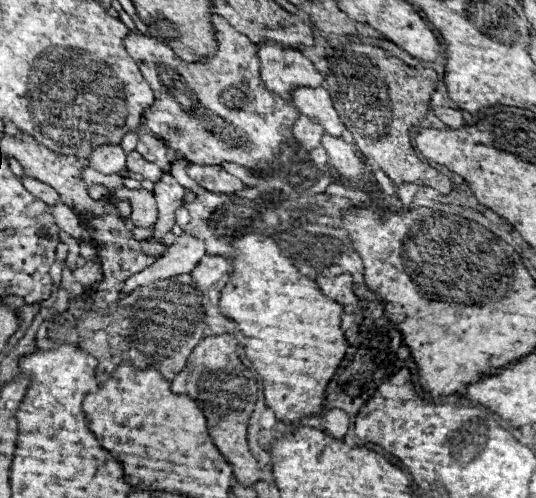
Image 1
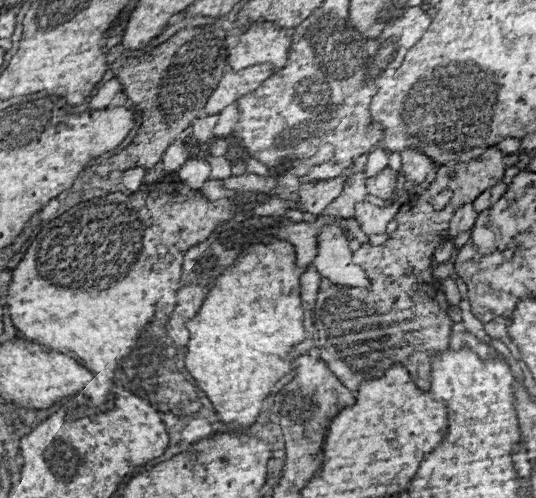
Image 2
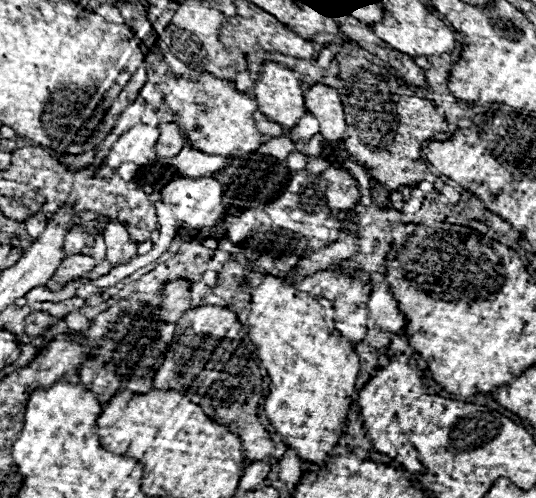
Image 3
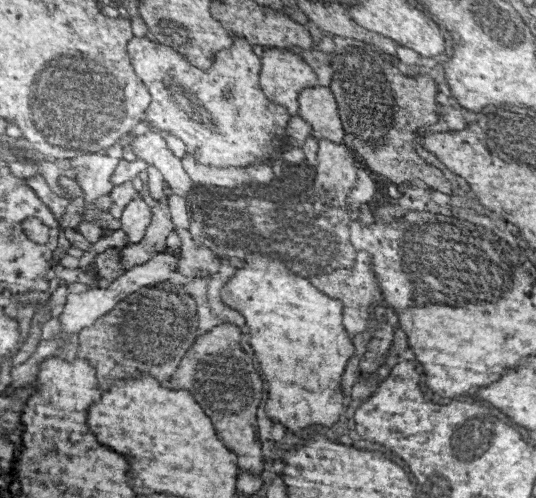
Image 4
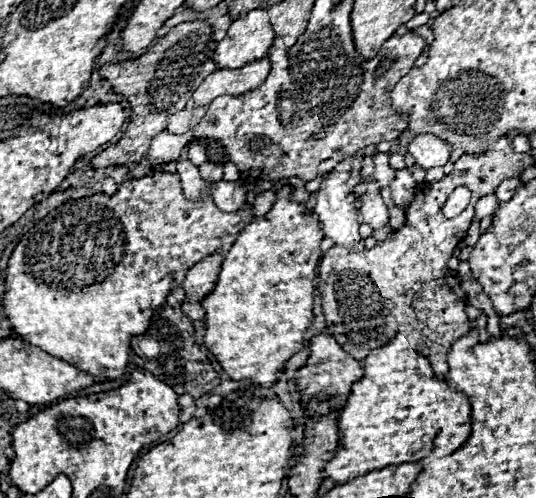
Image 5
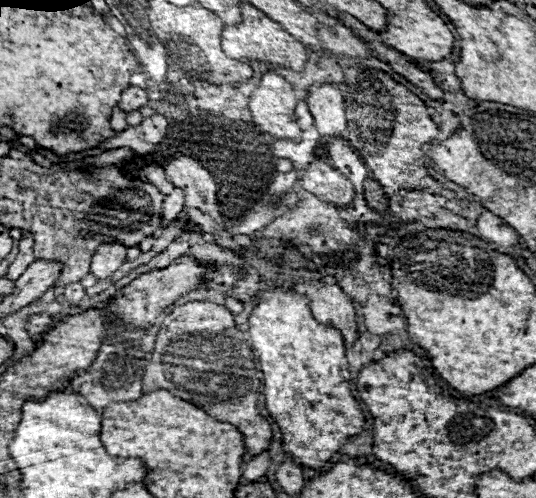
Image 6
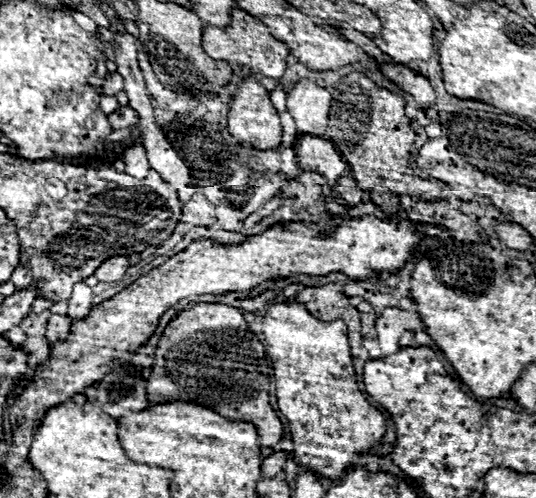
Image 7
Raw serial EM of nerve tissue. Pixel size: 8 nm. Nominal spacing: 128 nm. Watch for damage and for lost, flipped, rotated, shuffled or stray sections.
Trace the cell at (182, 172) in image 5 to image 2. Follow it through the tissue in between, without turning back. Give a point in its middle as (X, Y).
(212, 189)

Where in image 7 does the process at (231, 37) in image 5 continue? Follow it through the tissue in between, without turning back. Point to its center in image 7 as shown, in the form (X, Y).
(252, 119)

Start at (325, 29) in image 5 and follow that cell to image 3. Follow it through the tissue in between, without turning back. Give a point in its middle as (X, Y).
(218, 119)

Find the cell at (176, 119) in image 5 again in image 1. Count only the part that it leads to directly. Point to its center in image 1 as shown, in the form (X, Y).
(343, 157)

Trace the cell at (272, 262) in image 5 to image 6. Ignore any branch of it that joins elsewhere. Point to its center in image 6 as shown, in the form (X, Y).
(307, 390)

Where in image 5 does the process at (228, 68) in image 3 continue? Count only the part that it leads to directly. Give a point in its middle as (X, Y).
(376, 15)

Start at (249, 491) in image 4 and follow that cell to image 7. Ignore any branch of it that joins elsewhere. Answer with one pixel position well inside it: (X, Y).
(276, 463)

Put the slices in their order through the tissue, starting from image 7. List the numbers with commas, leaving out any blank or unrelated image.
7, 6, 3, 4, 1, 2, 5

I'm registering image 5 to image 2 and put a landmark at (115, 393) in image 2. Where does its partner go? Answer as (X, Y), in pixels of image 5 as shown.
(123, 366)

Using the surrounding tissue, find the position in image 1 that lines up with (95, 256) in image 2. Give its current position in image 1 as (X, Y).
(452, 270)

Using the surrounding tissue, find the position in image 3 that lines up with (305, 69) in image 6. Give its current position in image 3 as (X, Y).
(305, 69)

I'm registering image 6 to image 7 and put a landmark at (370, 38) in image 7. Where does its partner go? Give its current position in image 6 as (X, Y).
(387, 40)

